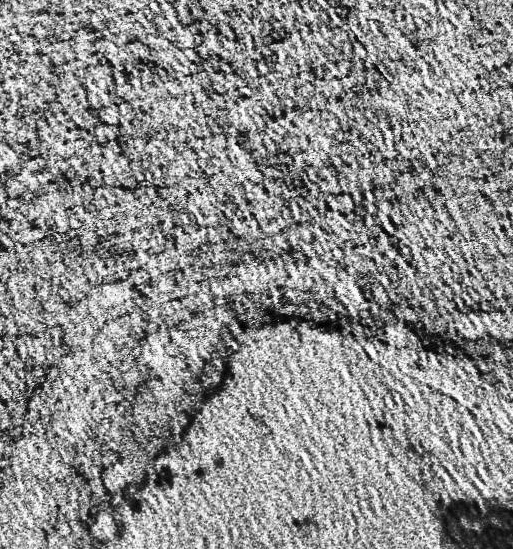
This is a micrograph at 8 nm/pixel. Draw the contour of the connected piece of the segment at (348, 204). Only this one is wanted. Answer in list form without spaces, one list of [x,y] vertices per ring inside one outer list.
[[[341,194],[341,196],[335,196],[335,208],[341,214],[351,214],[355,210],[355,202],[349,194]]]

